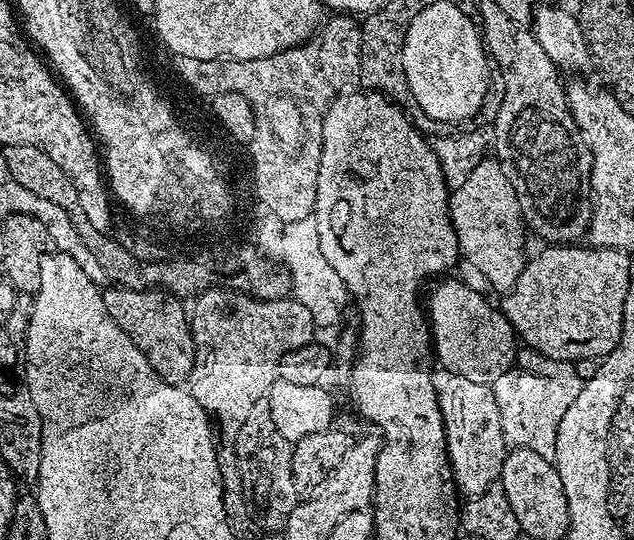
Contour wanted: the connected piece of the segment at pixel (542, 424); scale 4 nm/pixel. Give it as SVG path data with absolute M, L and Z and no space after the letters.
M520 367L510 368L491 387L500 407L500 427L506 447L511 450L518 447L532 449L534 453L552 461L555 457L560 420L571 404L573 388L570 389L554 377L524 371Z

